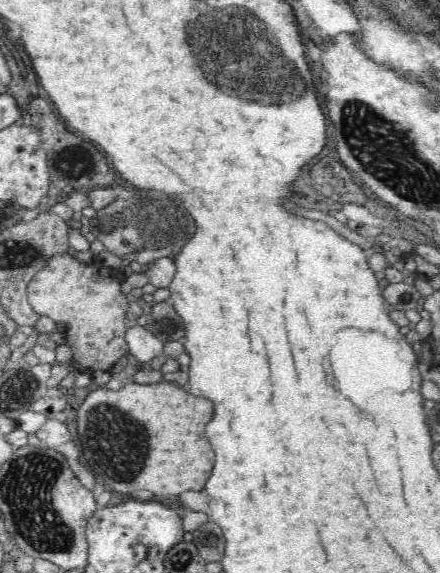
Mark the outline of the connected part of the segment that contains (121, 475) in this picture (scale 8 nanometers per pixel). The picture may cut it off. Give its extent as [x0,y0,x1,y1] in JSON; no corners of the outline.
[74,381,213,499]

